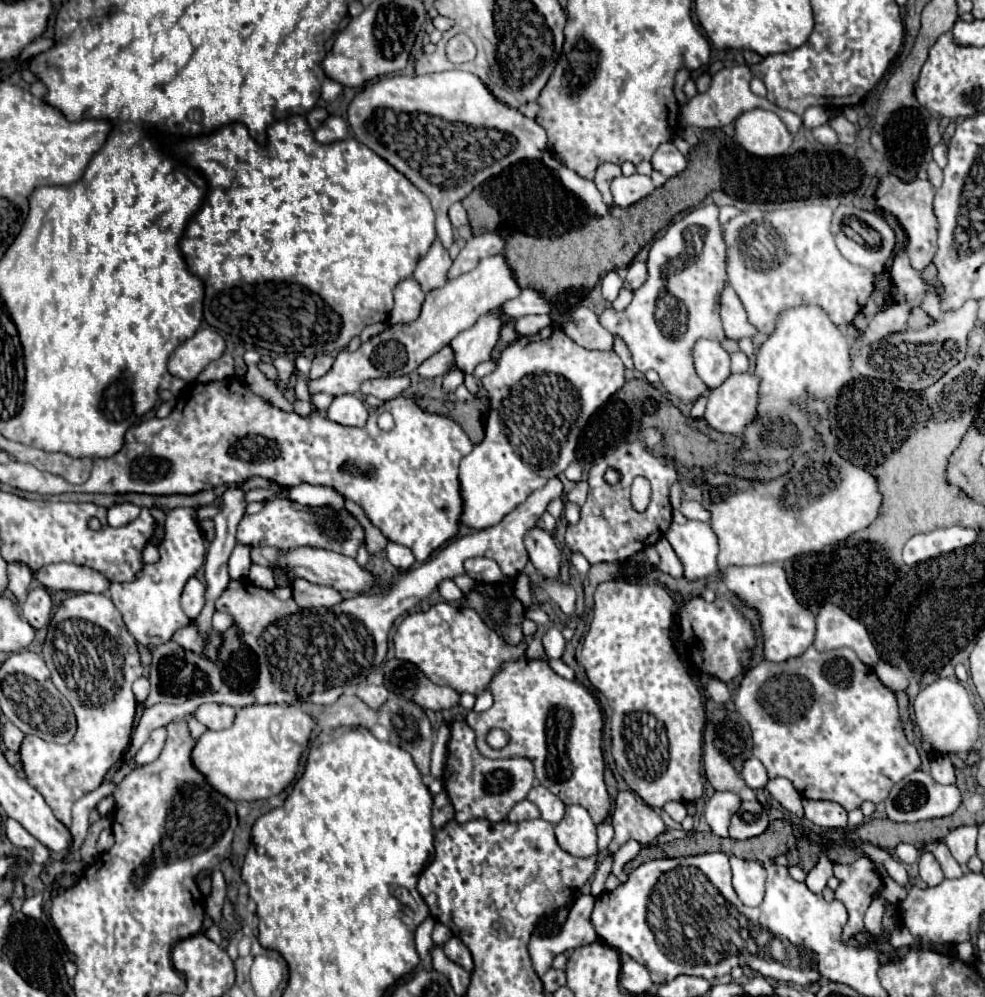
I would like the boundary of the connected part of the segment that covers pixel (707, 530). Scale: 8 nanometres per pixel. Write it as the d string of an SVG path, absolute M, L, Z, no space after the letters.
M709 522L673 524L665 538L681 558L687 580L703 580L717 570L717 538Z

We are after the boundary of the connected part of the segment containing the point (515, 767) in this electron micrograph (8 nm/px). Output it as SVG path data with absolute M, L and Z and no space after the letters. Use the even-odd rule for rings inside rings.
M451 722L451 738L447 746L447 760L443 770L443 786L455 808L457 822L469 822L475 818L505 820L509 810L527 798L531 786L535 784L533 764L527 758L503 758L491 760L479 754L475 746L475 734L467 722Z

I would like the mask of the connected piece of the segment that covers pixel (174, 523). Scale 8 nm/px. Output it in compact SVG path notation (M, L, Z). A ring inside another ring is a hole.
M193 508L169 510L163 530L165 536L163 542L159 544L159 556L161 556L159 562L143 564L133 582L111 582L109 590L109 598L113 600L115 608L121 612L127 630L133 634L133 638L139 644L145 644L149 648L167 642L175 630L183 628L189 622L189 618L181 610L179 596L185 582L191 576L195 576L195 572L205 562L205 538L195 520Z

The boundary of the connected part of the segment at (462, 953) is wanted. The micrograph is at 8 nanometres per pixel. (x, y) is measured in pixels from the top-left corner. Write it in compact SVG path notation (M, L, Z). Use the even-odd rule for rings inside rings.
M451 938L449 942L443 944L443 952L449 960L453 960L455 964L461 964L461 968L465 970L473 970L473 958L471 952L467 950L467 946L463 946L463 942L459 942L459 938Z

